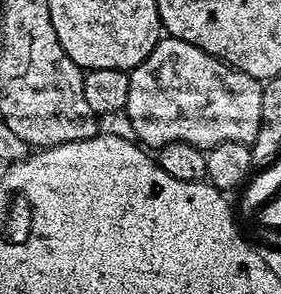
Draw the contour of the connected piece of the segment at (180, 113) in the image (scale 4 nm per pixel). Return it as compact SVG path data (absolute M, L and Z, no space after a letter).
M165 35L154 46L154 50L150 50L146 62L133 68L128 77L130 98L126 98L124 111L134 126L136 140L149 149L158 150L170 142L186 142L190 146L205 150L222 142L242 142L250 146L254 138L258 138L264 84L250 74L239 72L237 68L231 68L224 61L206 54L206 50L190 46L190 42L182 42L178 38Z

